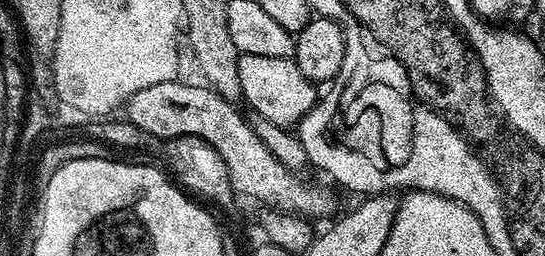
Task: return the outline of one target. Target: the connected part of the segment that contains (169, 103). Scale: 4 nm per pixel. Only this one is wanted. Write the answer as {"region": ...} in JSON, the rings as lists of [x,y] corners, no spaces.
{"region":[[[181,82],[160,83],[139,89],[139,93],[132,95],[124,104],[124,118],[152,138],[154,135],[157,139],[176,141],[188,137],[193,141],[202,139],[210,143],[215,153],[223,157],[223,165],[227,165],[234,192],[242,191],[240,194],[246,200],[266,203],[266,208],[308,217],[310,220],[334,214],[332,211],[337,207],[338,192],[332,186],[329,188],[321,183],[308,183],[297,176],[300,174],[294,168],[282,165],[271,149],[267,149],[261,138],[249,128],[246,118],[233,109],[234,104],[230,100],[222,98],[208,86],[196,87],[193,83]]]}

